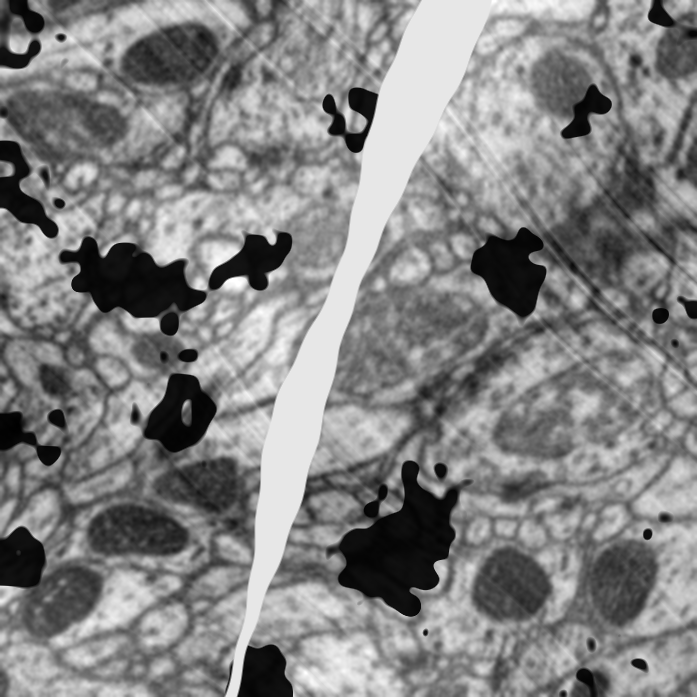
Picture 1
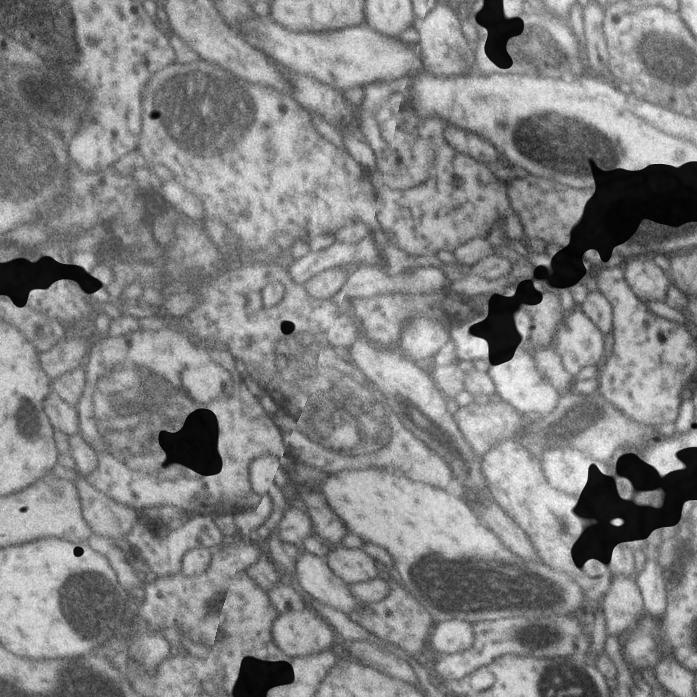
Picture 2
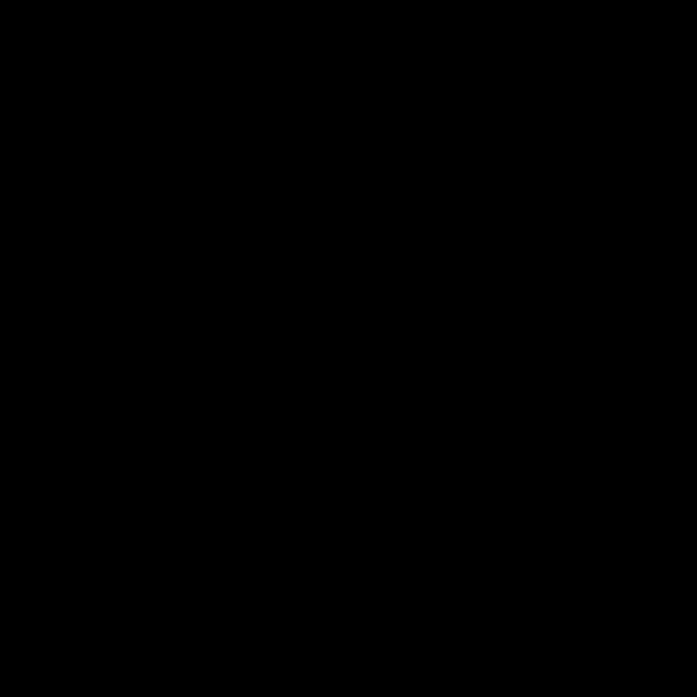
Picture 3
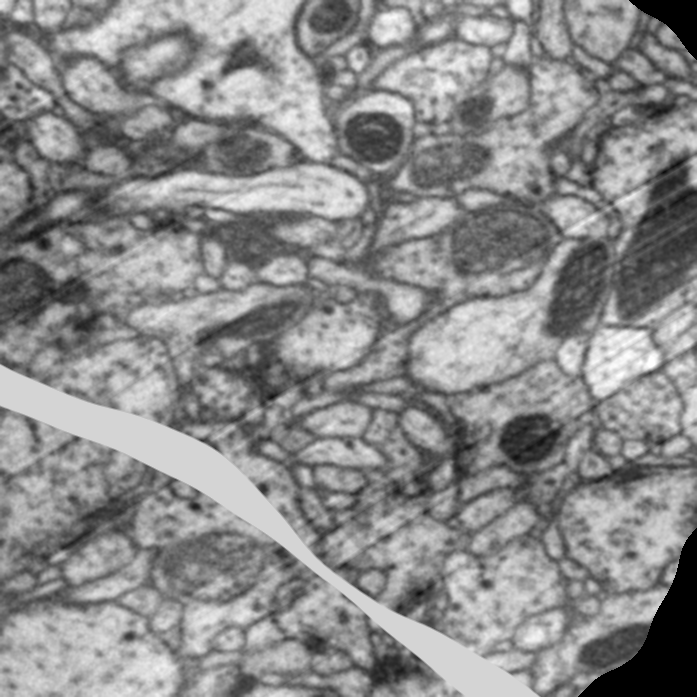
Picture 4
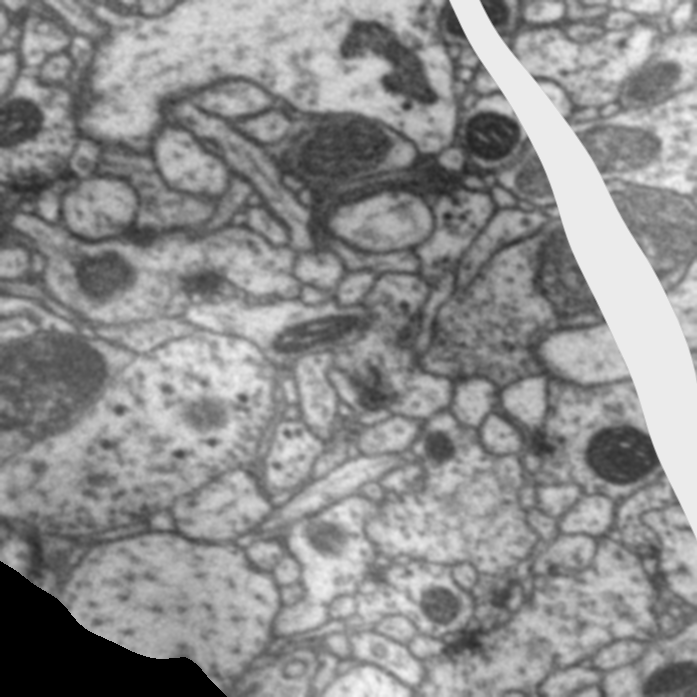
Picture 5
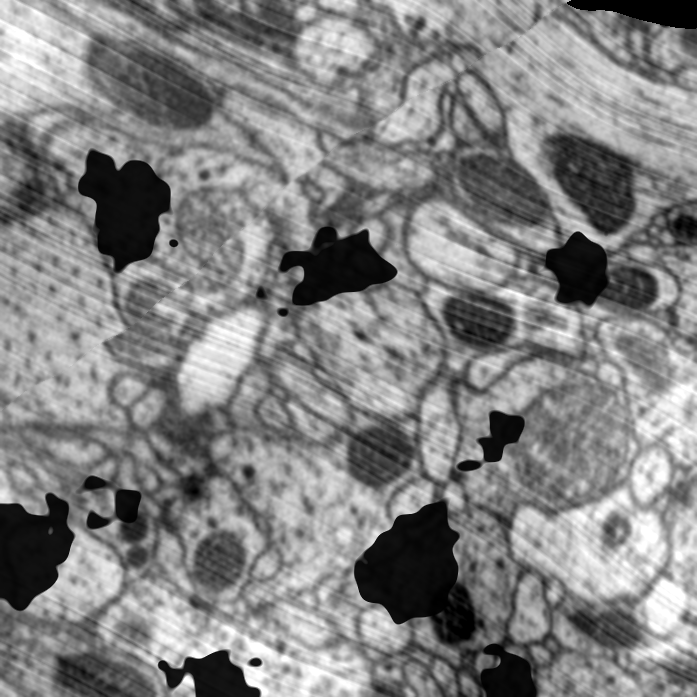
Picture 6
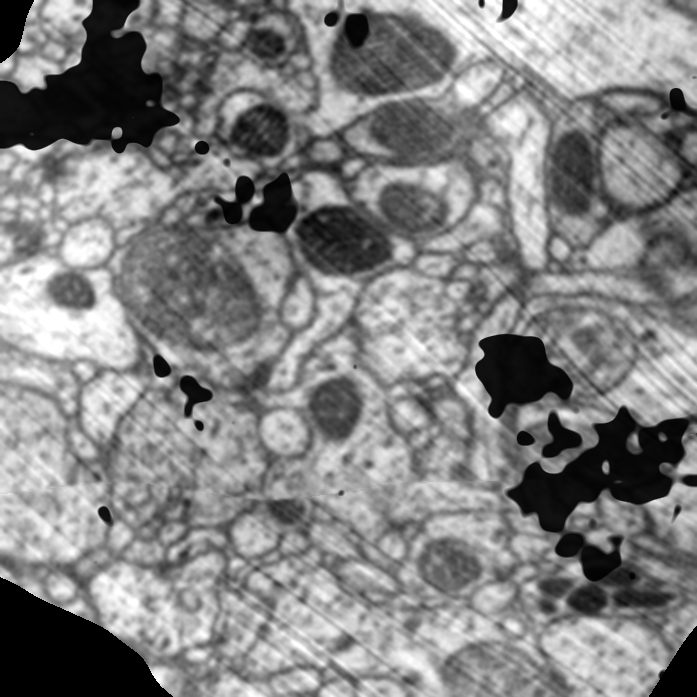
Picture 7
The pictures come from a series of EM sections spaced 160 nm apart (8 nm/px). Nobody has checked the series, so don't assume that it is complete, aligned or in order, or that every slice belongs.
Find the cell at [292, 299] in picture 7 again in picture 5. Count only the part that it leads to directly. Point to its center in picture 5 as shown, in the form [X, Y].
[505, 228]

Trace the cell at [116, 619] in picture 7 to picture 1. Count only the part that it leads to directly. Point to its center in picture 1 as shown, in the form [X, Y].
[347, 678]

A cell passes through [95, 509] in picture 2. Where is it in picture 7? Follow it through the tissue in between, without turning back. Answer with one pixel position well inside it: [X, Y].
[492, 599]

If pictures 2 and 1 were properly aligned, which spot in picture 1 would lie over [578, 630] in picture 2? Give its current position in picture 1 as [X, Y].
[84, 524]

